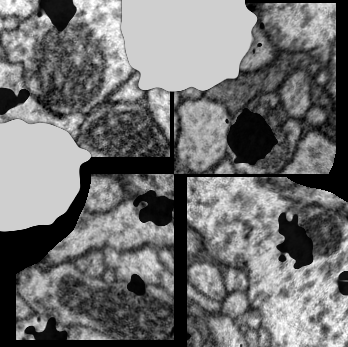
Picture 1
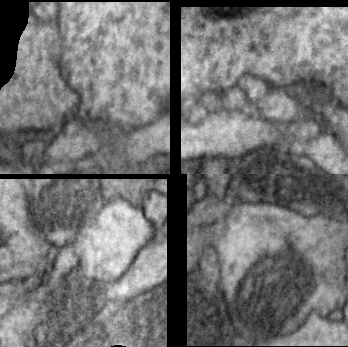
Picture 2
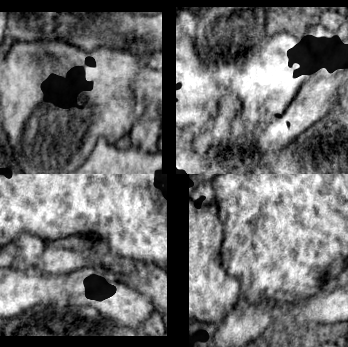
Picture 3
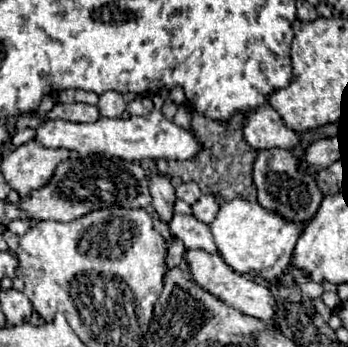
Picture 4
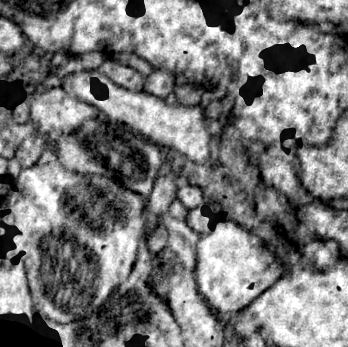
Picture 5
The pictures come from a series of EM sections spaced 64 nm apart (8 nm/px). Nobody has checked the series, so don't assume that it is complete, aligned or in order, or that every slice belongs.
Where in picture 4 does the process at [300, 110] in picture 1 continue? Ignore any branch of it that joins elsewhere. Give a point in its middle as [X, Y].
[263, 128]

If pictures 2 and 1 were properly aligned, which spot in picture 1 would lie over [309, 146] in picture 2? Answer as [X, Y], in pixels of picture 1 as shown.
[158, 274]

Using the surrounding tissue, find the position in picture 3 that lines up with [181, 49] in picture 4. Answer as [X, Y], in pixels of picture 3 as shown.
[331, 224]

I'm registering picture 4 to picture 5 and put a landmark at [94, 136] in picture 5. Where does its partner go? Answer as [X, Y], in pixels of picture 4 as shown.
[74, 177]

